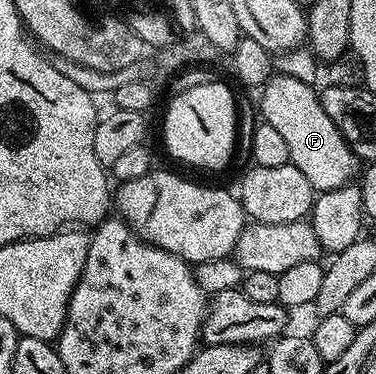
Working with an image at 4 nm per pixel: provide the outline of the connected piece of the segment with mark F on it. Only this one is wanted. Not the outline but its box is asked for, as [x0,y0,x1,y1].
[261,73,360,193]

